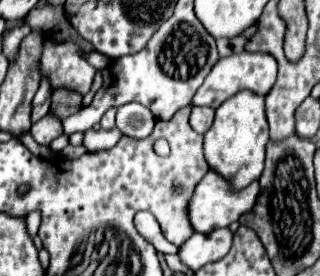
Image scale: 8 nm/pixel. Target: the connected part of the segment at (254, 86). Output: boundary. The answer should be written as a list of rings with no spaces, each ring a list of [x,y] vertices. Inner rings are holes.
[[[240,52],[240,54],[228,56],[228,58],[220,58],[216,62],[216,66],[212,68],[212,72],[206,76],[200,90],[194,94],[192,106],[218,108],[224,100],[232,98],[240,90],[250,90],[250,92],[254,92],[258,96],[266,96],[268,90],[276,82],[276,70],[278,70],[276,60],[272,56],[268,56],[268,54],[262,54],[262,52]]]

